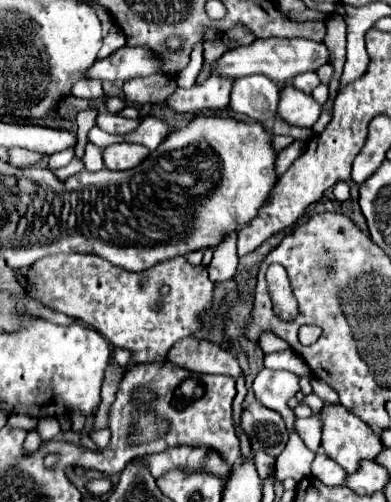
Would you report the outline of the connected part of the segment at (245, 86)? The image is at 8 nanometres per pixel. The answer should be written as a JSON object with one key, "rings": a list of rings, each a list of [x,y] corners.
{"rings":[[[248,75],[234,81],[230,107],[252,121],[268,121],[276,117],[280,89],[264,75]]]}

